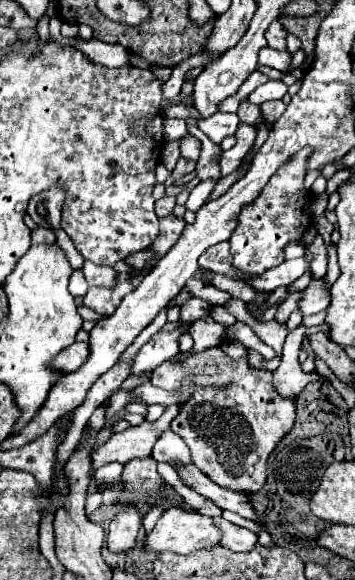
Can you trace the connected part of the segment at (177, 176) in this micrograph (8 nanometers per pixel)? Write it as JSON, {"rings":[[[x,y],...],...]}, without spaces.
{"rings":[[[180,157],[180,161],[176,163],[176,169],[172,171],[172,179],[174,179],[174,181],[180,181],[184,175],[192,173],[192,171],[194,171],[194,167],[196,167],[196,165],[194,165],[192,161],[186,161],[186,159],[182,159],[182,157]]]}

